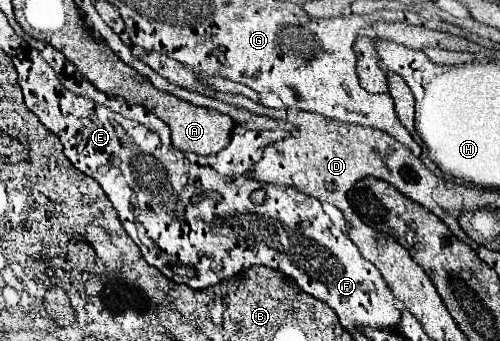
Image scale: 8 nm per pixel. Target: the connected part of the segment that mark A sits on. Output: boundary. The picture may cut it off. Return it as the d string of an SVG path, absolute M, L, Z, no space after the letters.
M130 68L130 82L126 82L126 86L122 86L122 90L118 90L118 96L122 96L128 102L130 102L130 98L134 98L134 104L144 106L146 110L154 112L162 122L166 122L172 132L172 146L184 154L194 152L200 156L210 156L210 154L216 154L222 148L226 148L226 144L230 142L230 132L234 128L234 120L230 116L220 114L218 110L194 106L168 92L162 92L162 90L154 88L152 82L146 76L138 74L134 68Z

